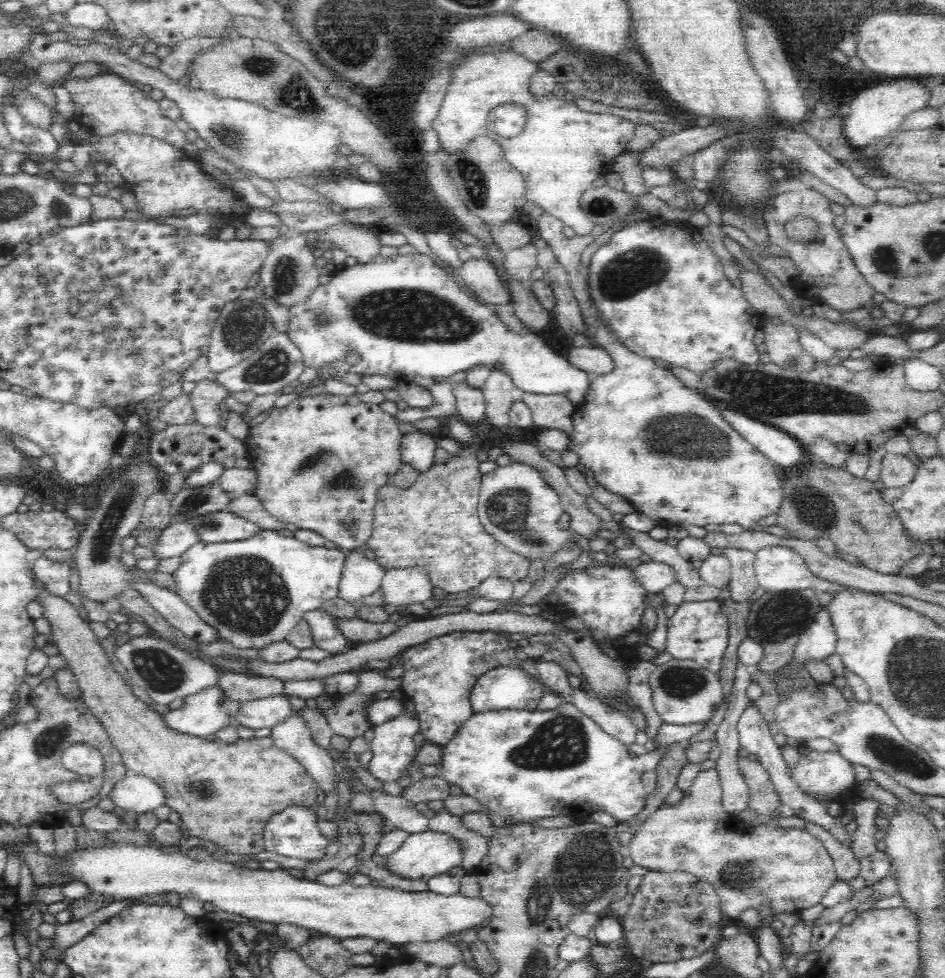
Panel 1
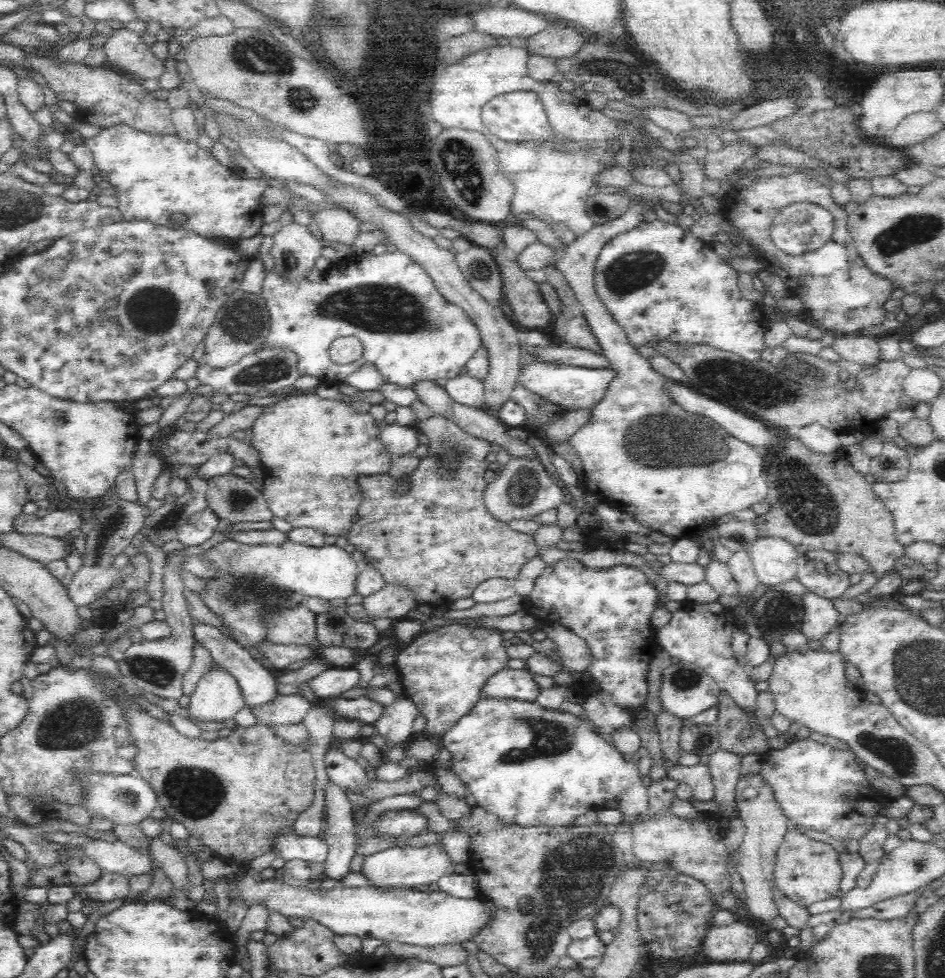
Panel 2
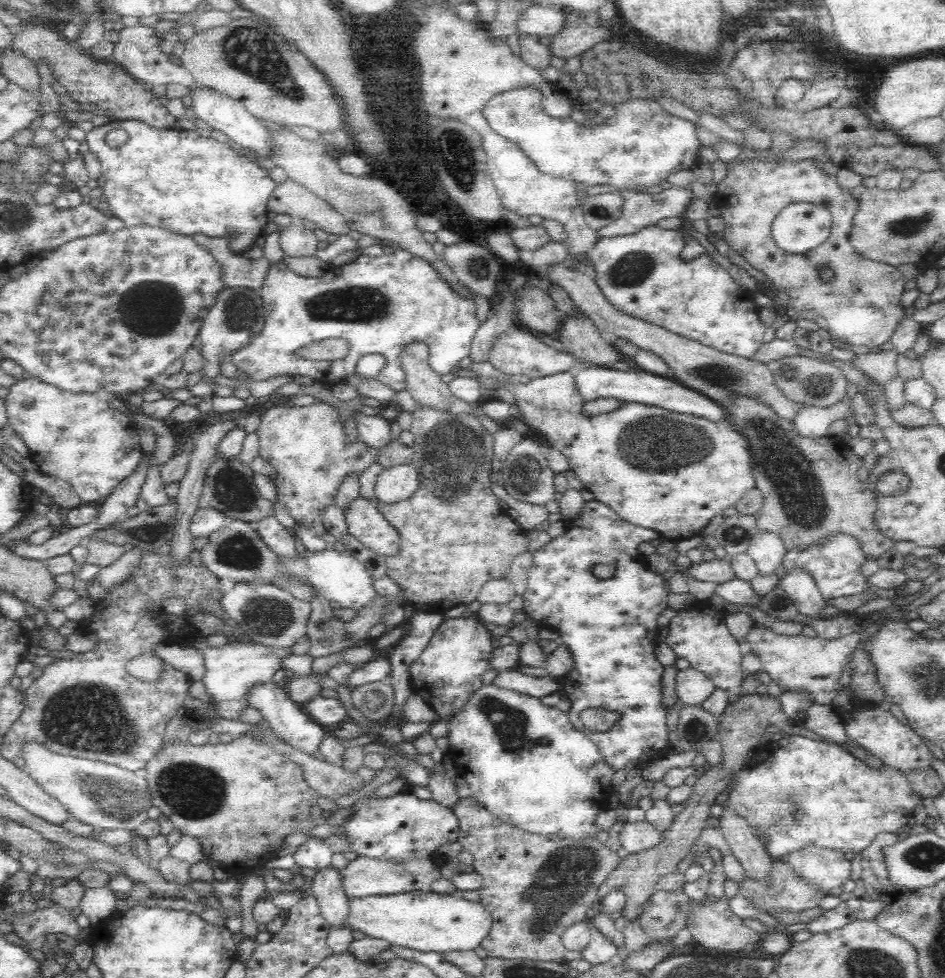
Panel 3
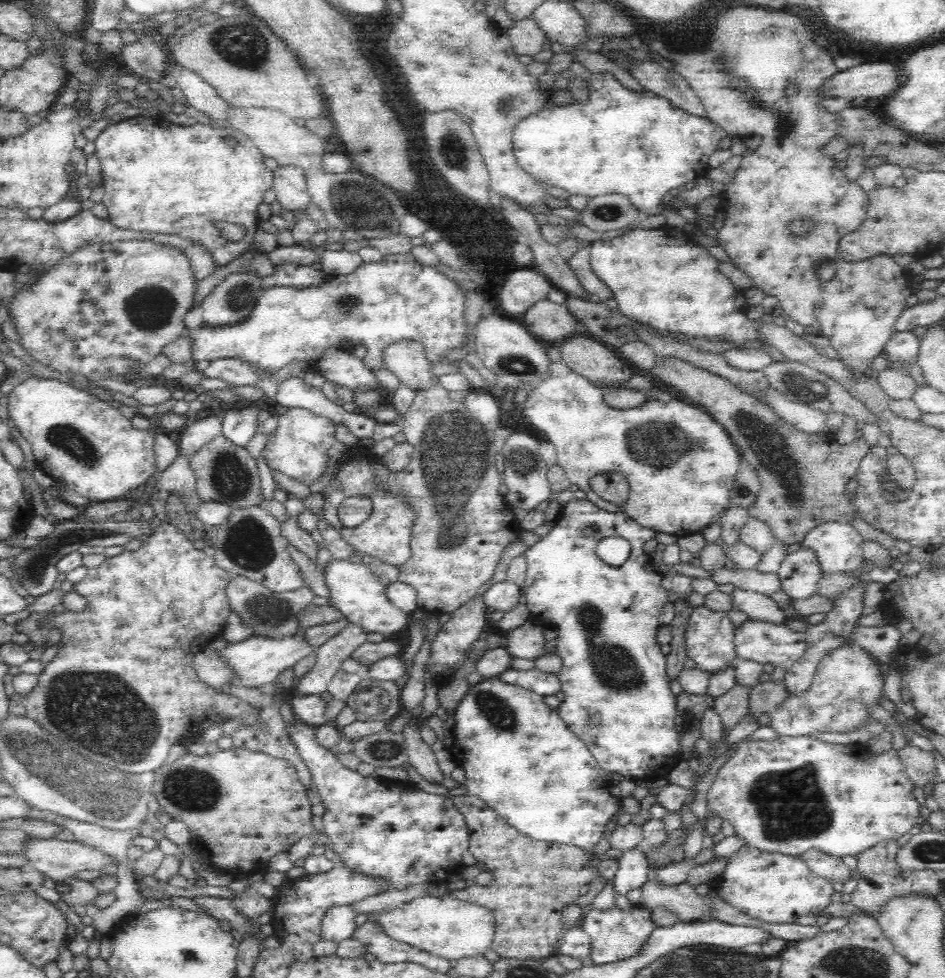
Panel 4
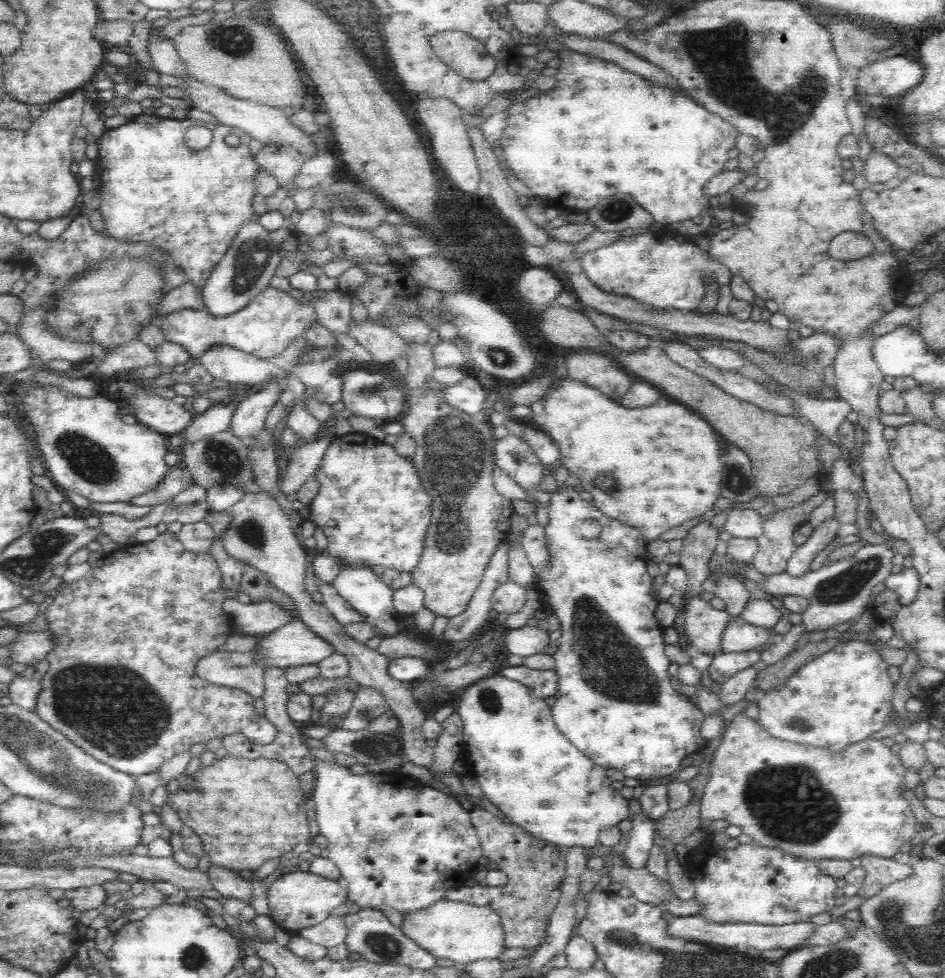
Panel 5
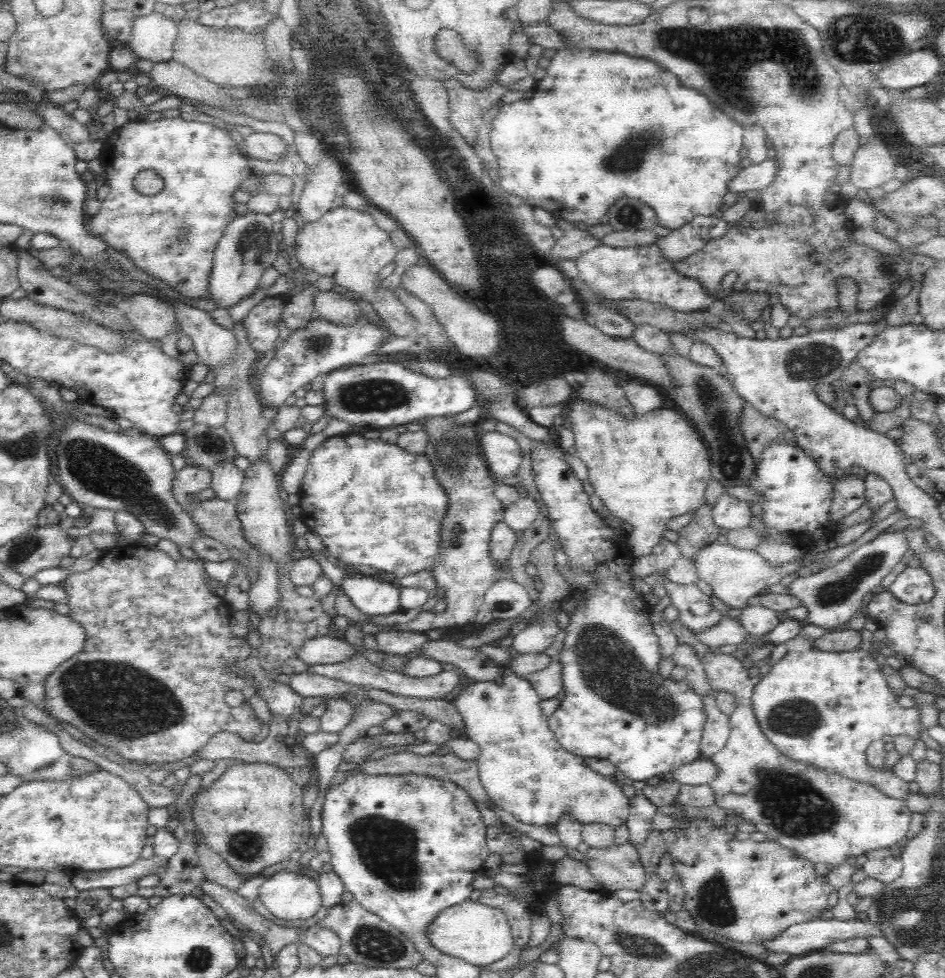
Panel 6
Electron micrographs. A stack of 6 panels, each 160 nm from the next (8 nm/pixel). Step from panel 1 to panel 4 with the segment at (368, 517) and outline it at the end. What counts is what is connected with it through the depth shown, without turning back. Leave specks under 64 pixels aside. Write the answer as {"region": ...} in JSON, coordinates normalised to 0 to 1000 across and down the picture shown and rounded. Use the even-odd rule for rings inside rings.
{"region":[[[322,417],[306,418],[303,423],[295,426],[289,448],[283,452],[277,461],[286,478],[289,482],[311,489],[322,496],[337,492],[344,480],[345,462],[354,452],[357,434]]]}

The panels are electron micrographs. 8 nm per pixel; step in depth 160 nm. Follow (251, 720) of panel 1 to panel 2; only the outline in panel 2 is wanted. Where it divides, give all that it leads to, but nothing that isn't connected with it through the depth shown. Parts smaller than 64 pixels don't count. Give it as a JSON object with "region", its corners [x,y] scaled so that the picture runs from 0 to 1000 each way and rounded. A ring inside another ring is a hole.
{"region":[[[320,709],[294,711],[281,722],[267,725],[272,740],[315,740],[321,738],[331,717],[324,715]]]}

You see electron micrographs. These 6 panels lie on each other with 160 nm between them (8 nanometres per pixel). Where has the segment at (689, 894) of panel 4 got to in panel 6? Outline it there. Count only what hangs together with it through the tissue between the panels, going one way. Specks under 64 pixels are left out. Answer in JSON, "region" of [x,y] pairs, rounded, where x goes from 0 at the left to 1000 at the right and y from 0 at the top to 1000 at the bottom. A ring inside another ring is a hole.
{"region":[[[665,861],[642,867],[623,867],[617,881],[635,909],[650,912],[667,909],[678,912],[685,902],[674,867]]]}

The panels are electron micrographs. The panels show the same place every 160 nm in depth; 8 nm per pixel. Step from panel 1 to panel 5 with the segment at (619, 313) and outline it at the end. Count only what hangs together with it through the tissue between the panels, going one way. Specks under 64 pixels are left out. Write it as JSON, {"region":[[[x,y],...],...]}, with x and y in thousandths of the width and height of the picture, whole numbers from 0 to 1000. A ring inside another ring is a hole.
{"region":[[[701,236],[660,242],[658,245],[622,256],[610,263],[622,286],[641,300],[667,304],[675,309],[690,311],[694,315],[713,315],[738,319],[745,305],[745,290],[752,280],[761,291],[758,304],[758,321],[770,322],[770,311],[777,307],[772,299],[776,280],[762,269],[751,265],[741,249],[724,246],[723,240],[709,241]]]}

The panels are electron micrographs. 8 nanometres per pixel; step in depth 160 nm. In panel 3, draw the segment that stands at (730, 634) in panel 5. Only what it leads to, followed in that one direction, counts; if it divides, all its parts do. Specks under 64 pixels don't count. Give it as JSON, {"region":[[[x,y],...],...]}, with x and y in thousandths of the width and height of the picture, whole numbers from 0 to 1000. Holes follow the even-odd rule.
{"region":[[[798,640],[789,648],[787,656],[792,656],[794,668],[798,668],[807,685],[811,685],[817,695],[828,706],[846,703],[858,708],[858,715],[863,720],[880,720],[885,710],[890,703],[885,700],[889,693],[889,687],[895,679],[895,675],[904,667],[910,648],[902,646],[883,653],[868,651],[853,651],[852,649],[828,649],[814,644],[813,642]]]}

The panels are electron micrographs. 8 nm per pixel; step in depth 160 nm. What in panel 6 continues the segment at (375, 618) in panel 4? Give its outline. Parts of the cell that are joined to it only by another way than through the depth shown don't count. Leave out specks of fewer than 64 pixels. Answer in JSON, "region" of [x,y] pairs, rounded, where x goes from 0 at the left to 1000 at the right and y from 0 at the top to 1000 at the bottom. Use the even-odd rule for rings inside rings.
{"region":[[[370,586],[360,594],[362,603],[375,620],[390,631],[414,630],[425,624],[424,600],[380,586]]]}

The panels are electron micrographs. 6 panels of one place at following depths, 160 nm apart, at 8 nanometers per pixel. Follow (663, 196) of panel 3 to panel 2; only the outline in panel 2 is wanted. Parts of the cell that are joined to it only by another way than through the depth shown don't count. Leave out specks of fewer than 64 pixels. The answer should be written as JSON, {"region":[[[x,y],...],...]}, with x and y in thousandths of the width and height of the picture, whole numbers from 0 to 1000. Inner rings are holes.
{"region":[[[694,201],[668,202],[665,215],[658,221],[628,231],[618,241],[610,243],[605,249],[599,252],[586,270],[612,304],[620,327],[637,354],[639,365],[650,373],[650,379],[654,383],[639,404],[639,409],[629,416],[626,429],[610,440],[599,452],[610,460],[616,472],[616,490],[620,502],[633,512],[665,526],[673,535],[686,539],[689,543],[716,551],[724,548],[731,551],[756,537],[758,530],[794,519],[798,513],[810,511],[814,495],[811,494],[806,474],[806,466],[811,466],[810,464],[781,450],[751,427],[729,423],[706,407],[709,389],[695,382],[690,378],[687,368],[674,362],[672,356],[667,353],[660,335],[648,325],[629,297],[628,276],[636,254],[647,243],[671,235],[681,227],[686,217],[692,218],[692,211],[698,211],[701,206]]]}

